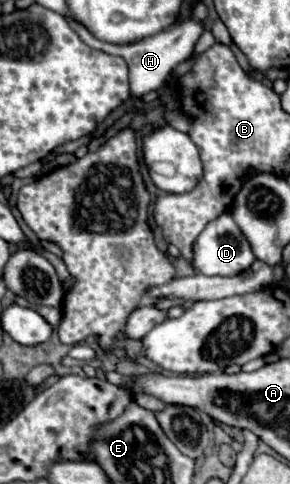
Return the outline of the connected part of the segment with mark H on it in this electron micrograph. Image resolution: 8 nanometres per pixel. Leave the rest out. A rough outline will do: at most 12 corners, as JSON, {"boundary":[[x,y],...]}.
{"boundary":[[70,17],[86,45],[128,63],[130,97],[156,91],[194,51],[204,23],[188,17],[138,43],[112,45]]}

